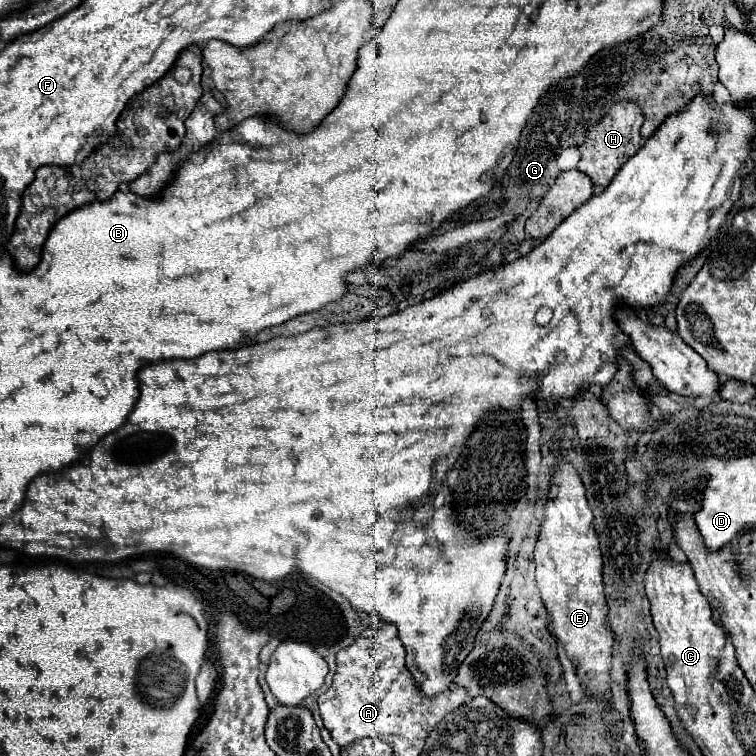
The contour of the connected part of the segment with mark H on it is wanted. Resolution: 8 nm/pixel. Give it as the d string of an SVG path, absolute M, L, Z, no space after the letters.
M627 100L617 102L601 122L597 122L595 126L589 126L585 142L579 146L581 160L577 164L577 170L587 174L593 180L593 184L607 188L611 184L613 176L617 174L617 170L623 166L623 162L627 162L631 158L631 154L635 154L635 150L639 150L641 124L643 124L643 114L637 104L627 102Z

